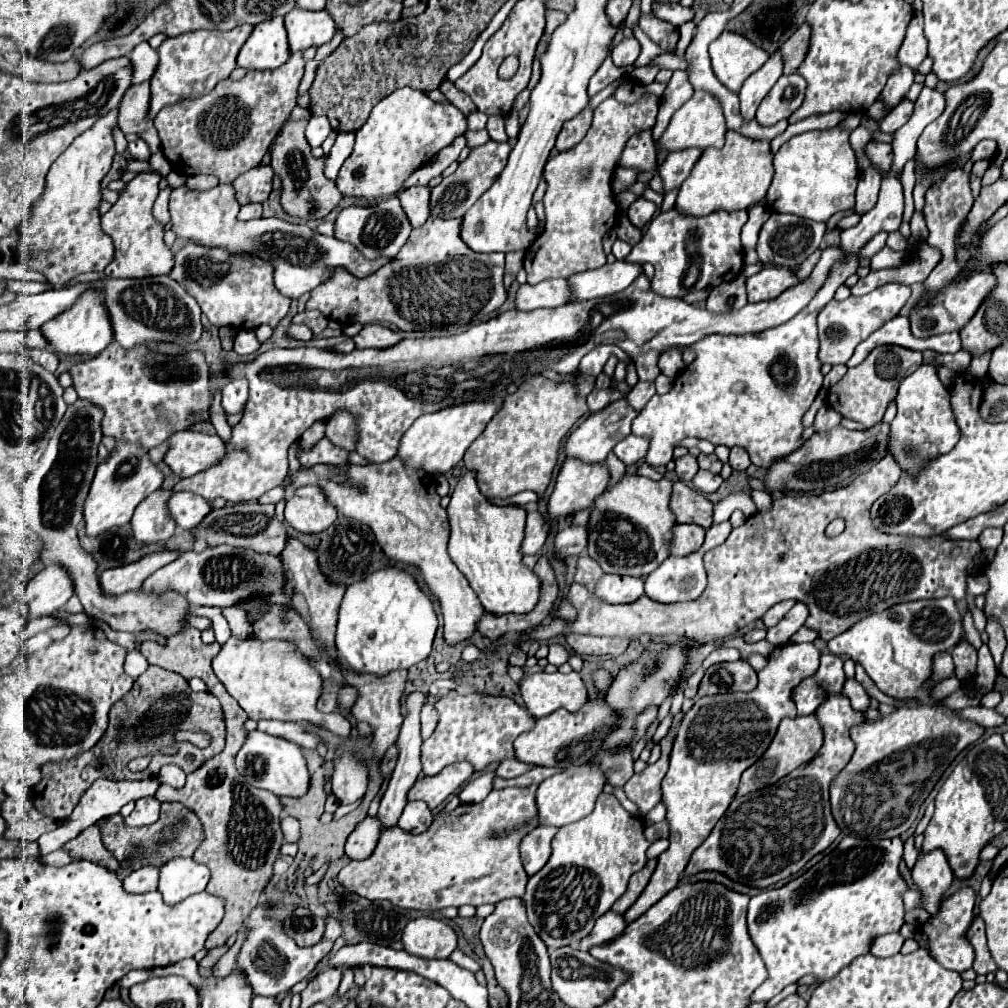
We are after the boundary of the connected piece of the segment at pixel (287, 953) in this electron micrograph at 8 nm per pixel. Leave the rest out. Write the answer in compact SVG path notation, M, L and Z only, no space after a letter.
M261 902L247 918L245 922L247 936L245 942L237 954L237 968L245 972L245 980L251 986L253 994L263 994L263 996L277 996L289 988L293 988L297 982L307 978L315 966L329 956L333 950L333 942L319 942L309 948L299 948L283 928L283 922L271 918L271 904Z

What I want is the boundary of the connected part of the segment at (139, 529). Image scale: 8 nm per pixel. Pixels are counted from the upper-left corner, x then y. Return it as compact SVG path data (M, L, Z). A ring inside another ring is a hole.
M159 488L149 494L135 510L131 526L133 536L143 544L163 542L175 534L175 520L169 514L169 496L173 496L171 488Z

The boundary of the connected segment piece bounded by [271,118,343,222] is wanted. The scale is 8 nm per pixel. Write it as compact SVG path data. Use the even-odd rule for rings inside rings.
M287 118L285 124L281 126L281 130L277 132L273 144L271 144L271 168L283 180L281 206L287 214L291 214L293 218L299 218L301 222L325 218L343 198L341 192L337 190L335 182L327 180L323 174L325 160L323 158L317 160L311 156L311 146L305 140L303 128L305 128L303 120Z

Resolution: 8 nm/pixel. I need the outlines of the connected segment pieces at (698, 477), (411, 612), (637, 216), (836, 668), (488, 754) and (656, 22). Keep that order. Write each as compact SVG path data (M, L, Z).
M700 469L692 480L695 489L701 493L713 493L723 482L719 474L712 474L707 470Z
M389 566L347 588L339 610L335 646L355 672L385 676L425 660L431 652L435 630L437 614L429 594L419 588L413 574Z
M639 198L637 202L633 202L631 204L631 208L629 208L629 220L631 220L631 224L635 226L635 228L643 228L651 218L653 218L653 214L655 214L655 204L653 202L649 202L649 200L645 200L645 198Z
M823 654L819 670L805 678L793 690L798 715L811 714L819 708L819 704L827 698L827 694L841 694L845 684L843 660L835 654Z
M449 692L437 702L439 724L431 738L423 742L421 762L423 774L435 776L445 766L467 760L475 766L475 770L485 768L491 762L501 762L505 758L513 758L513 742L519 734L533 728L533 718L525 708L517 706L511 698L505 696L483 696L483 694L467 694L461 696L457 692Z
M639 16L639 26L663 48L673 48L677 46L679 40L679 30L673 30L667 22L659 20L657 16Z

